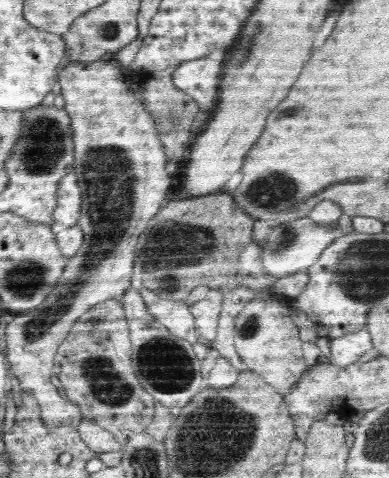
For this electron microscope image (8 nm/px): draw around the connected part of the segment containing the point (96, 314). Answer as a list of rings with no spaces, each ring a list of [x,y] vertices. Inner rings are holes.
[[[120,301],[94,305],[79,317],[70,334],[60,344],[55,357],[53,375],[60,377],[61,393],[79,407],[82,419],[96,421],[112,432],[124,446],[131,434],[144,433],[152,423],[157,401],[138,383],[130,363],[131,339],[129,326]]]

